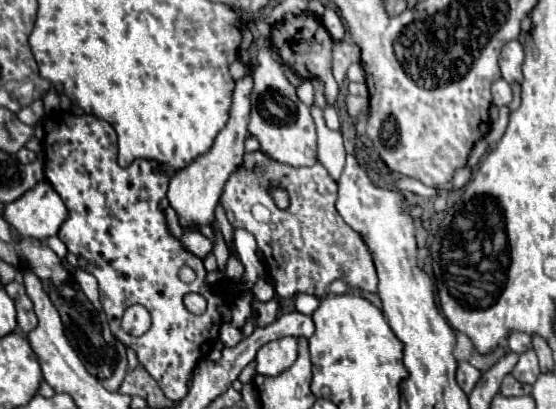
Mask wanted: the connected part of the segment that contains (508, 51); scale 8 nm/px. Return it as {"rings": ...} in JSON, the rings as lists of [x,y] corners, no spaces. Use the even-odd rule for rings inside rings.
{"rings":[[[511,40],[503,46],[501,56],[499,56],[499,66],[501,66],[501,74],[503,78],[511,84],[515,98],[521,98],[521,82],[523,82],[523,74],[521,74],[521,64],[523,64],[523,46],[517,40]]]}

